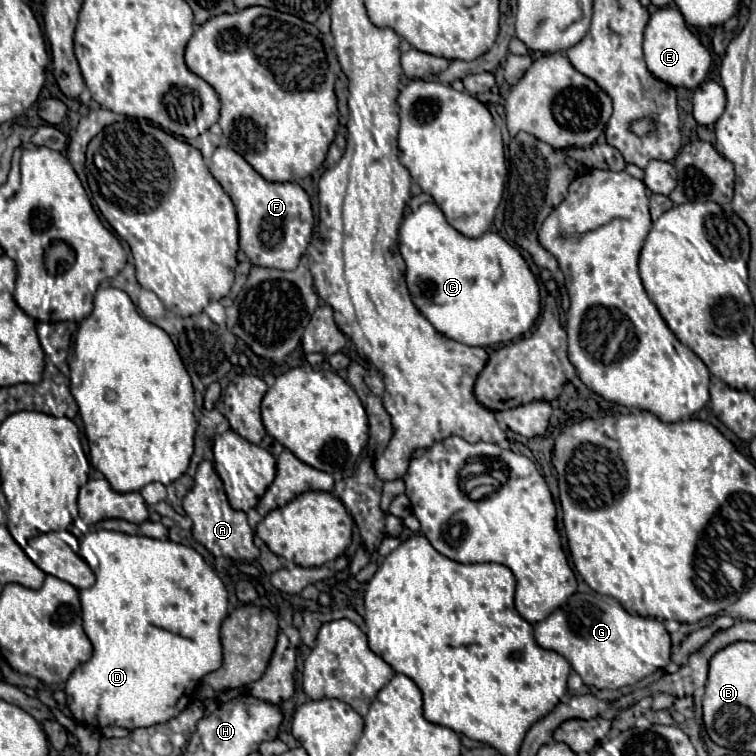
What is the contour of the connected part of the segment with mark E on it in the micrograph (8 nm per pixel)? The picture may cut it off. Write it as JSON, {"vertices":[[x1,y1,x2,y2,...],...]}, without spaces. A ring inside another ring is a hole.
{"vertices":[[661,7,651,15,645,29,643,51,645,51,647,69,653,73,653,77,665,81,671,87,697,89,707,79,711,67,711,53,699,41,699,37,687,29,683,15,677,7]]}

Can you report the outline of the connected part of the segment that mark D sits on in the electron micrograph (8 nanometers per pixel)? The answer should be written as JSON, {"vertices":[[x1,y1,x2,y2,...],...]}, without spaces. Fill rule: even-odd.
{"vertices":[[91,531,83,537,81,541,81,549,79,555,87,561,87,565,93,569,97,581,93,587,79,591,81,595,81,607,83,607,83,629,89,637,89,641,93,643,93,657,79,665,73,675,67,679,65,683,65,695,67,695,67,707,73,715,73,719,81,725,89,725,95,729,103,729,107,725,117,725,117,727,125,727,125,729,137,729,137,727,151,727,157,723,165,723,173,717,177,717,187,705,189,699,197,687,197,683,211,671,221,667,221,643,219,643,219,627,223,623,223,619,227,617,227,590,223,581,215,575,215,571,203,561,203,557,191,549,185,547,181,543,173,543,169,539,151,539,151,537,143,537,143,535,127,535,127,533,117,533,117,531]]}

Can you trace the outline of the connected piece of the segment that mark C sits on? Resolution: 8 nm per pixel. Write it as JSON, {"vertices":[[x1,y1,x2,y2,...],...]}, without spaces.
{"vertices":[[423,203,415,213,411,213,399,227,399,253,407,265,407,287,415,307,429,319,429,323,449,339,463,345,489,347,497,343,507,343,523,333,527,333,541,309,539,285,531,273,527,261,517,247,507,243,501,235,487,231,477,239,469,239,453,229,443,211,435,203]]}

